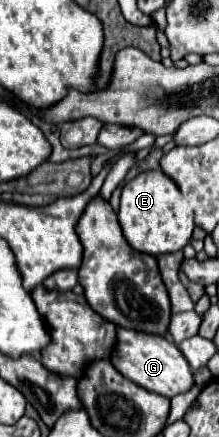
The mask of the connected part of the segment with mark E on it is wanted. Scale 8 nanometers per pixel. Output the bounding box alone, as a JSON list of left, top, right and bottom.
[118,170,194,256]

